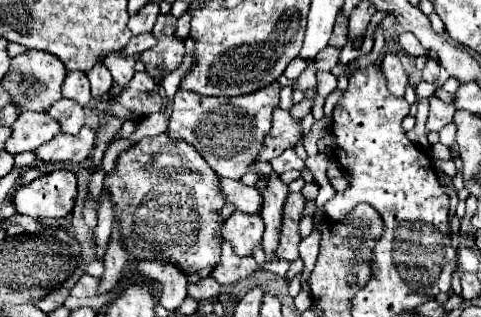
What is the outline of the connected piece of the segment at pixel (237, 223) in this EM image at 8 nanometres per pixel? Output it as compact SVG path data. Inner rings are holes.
M242 211L232 213L222 227L222 237L232 245L234 253L240 257L252 255L254 247L262 243L262 233L264 233L262 217L248 215Z

